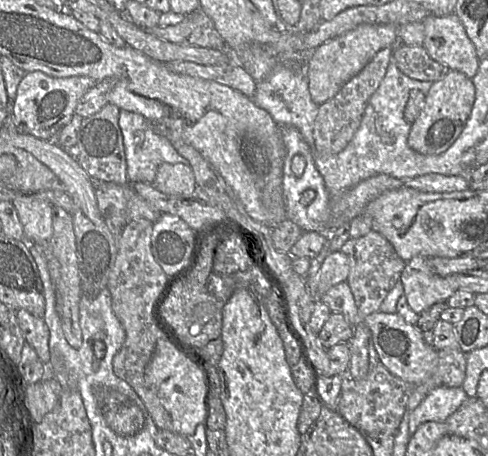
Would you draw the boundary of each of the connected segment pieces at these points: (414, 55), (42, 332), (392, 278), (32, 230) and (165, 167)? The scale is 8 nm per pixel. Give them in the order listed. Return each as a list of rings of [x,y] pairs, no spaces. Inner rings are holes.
[[[402,44],[392,51],[392,60],[400,71],[409,78],[436,82],[450,70],[444,64],[434,61],[423,46],[412,47]]]
[[[24,309],[15,310],[15,315],[26,343],[33,347],[44,364],[48,363],[50,331],[44,320]]]
[[[377,230],[359,238],[350,238],[341,248],[349,259],[347,278],[355,303],[362,315],[378,312],[390,290],[397,284],[406,265],[393,245]]]
[[[19,194],[12,201],[28,243],[47,245],[53,234],[52,206],[36,194]]]
[[[163,163],[158,167],[152,185],[163,194],[180,195],[191,193],[196,182],[193,170],[188,164]]]

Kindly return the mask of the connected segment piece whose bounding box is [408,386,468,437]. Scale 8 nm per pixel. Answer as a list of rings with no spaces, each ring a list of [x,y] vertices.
[[[437,387],[430,391],[421,403],[408,412],[410,437],[425,422],[442,422],[452,415],[468,396],[462,387]]]

